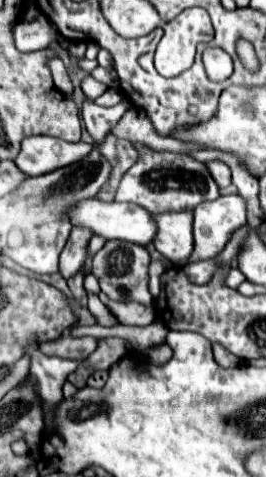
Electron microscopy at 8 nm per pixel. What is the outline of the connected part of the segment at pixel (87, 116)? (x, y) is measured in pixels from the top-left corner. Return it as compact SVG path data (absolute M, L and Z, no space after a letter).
M83 97L81 105L81 117L87 125L87 131L95 141L103 141L105 135L111 131L111 127L121 119L124 113L132 107L127 98L123 98L115 107L99 107L91 99Z

